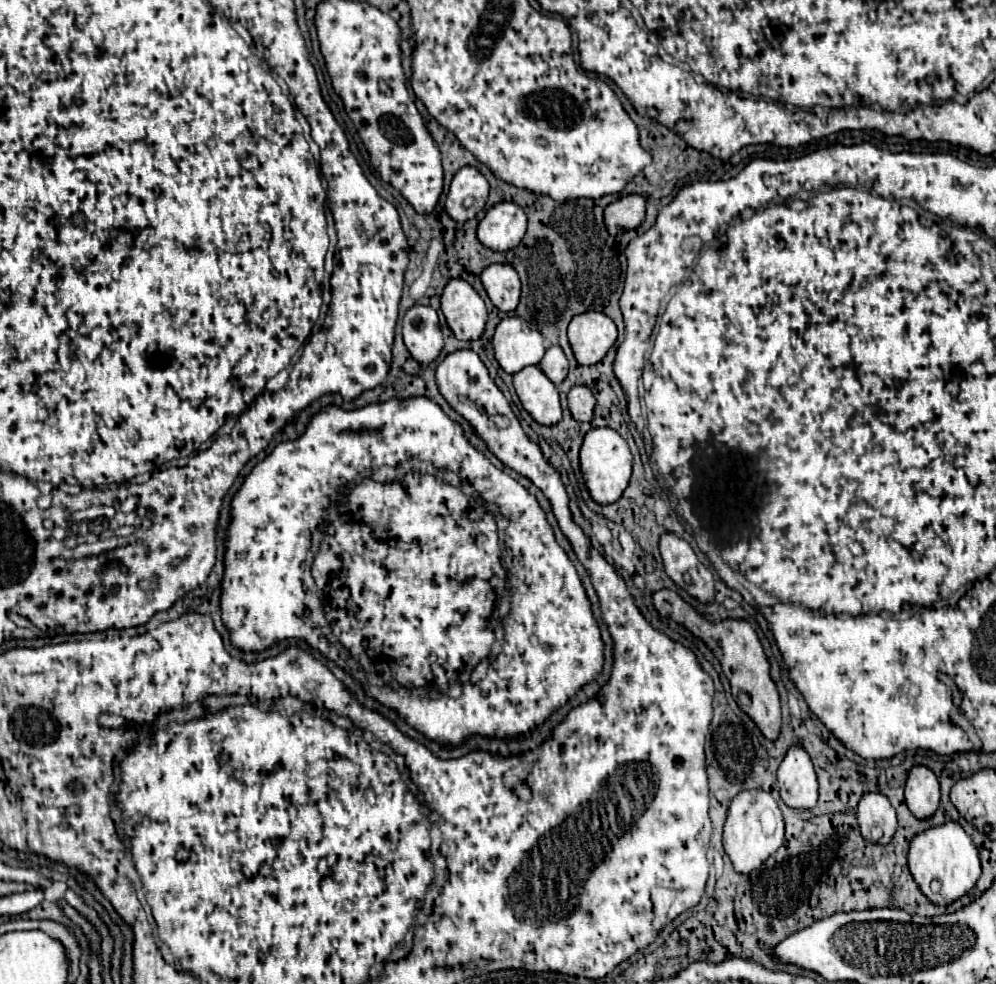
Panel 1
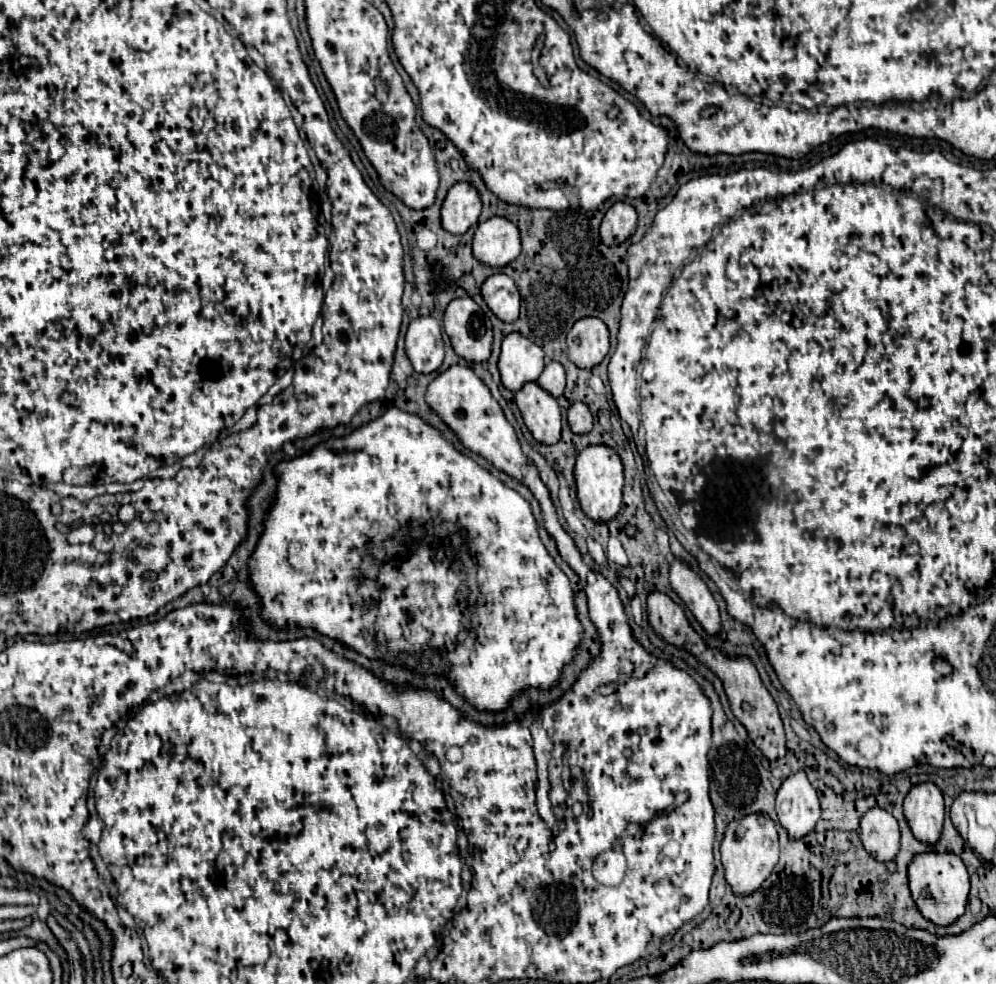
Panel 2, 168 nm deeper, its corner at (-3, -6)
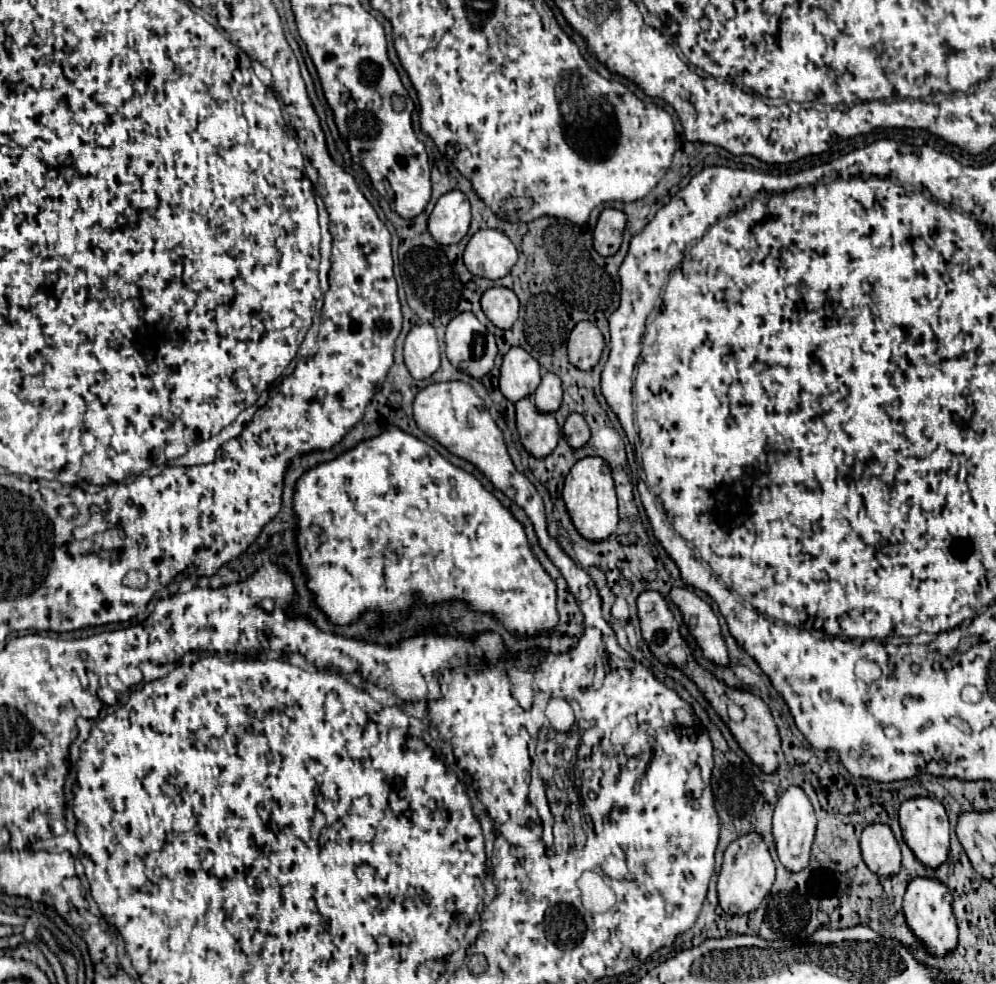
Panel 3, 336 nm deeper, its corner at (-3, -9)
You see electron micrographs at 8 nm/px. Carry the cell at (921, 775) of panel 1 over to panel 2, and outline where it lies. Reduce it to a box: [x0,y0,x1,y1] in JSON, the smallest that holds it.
[903,783,945,845]

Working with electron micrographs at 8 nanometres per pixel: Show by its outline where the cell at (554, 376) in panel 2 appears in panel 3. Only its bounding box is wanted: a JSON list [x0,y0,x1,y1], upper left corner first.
[533,372,563,412]

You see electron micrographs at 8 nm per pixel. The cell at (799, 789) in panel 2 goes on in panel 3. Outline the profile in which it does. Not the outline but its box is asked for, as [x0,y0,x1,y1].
[773,786,817,872]

